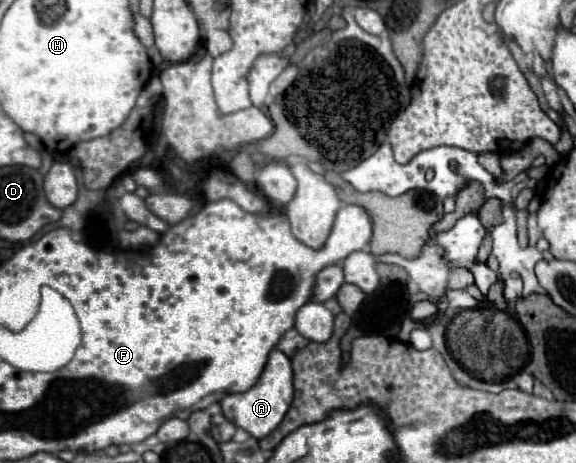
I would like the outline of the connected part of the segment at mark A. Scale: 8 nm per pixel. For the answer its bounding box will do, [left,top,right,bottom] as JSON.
[221,350,293,438]

